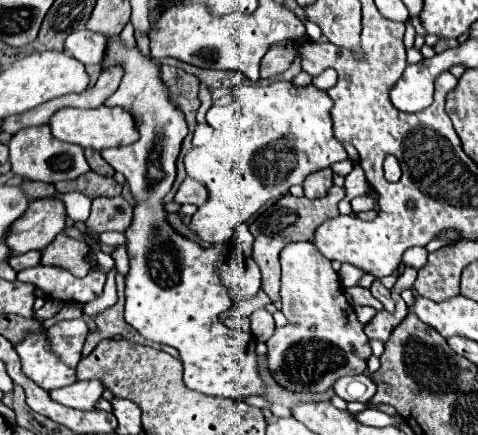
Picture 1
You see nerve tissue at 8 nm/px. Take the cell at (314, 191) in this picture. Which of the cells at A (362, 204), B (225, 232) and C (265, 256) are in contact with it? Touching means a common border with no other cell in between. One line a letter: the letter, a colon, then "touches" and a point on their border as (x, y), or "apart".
A: apart
B: touches (314, 172)
C: touches (318, 198)

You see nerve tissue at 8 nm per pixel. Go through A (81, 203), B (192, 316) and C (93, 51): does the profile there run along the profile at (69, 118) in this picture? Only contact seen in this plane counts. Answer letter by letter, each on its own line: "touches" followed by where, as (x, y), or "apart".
A: apart
B: touches (134, 123)
C: apart

